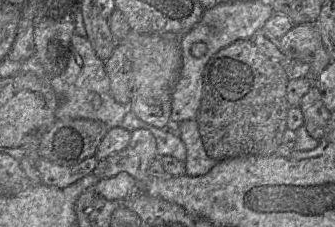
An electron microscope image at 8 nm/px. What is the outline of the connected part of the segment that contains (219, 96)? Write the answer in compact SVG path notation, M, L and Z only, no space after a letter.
M239 39L220 49L203 71L197 123L207 155L217 161L239 156L272 155L287 129L287 69L266 56L252 39Z

